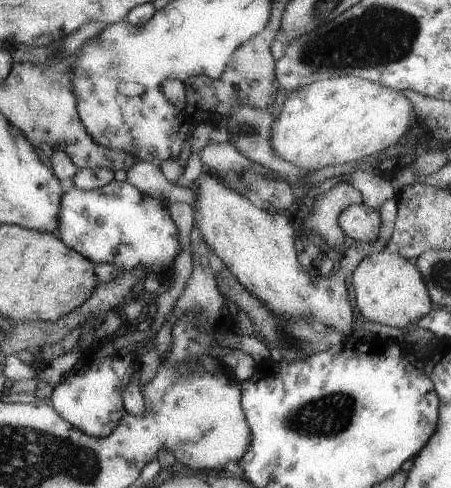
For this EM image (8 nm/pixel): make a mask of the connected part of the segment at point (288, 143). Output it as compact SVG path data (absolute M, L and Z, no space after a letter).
M340 75L314 81L284 95L280 99L281 113L271 126L271 146L278 157L305 170L307 174L324 166L362 161L398 143L404 138L404 132L410 130L410 112L412 109L416 110L412 100L407 98L404 92L354 75Z

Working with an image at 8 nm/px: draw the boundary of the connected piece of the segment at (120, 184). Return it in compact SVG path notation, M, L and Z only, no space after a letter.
M114 179L108 181L108 184L103 187L89 191L71 186L61 198L60 228L56 234L68 248L78 251L92 261L94 266L98 263L110 263L116 265L122 272L132 269L153 270L153 276L156 277L160 272L171 273L173 271L174 260L181 250L178 227L170 217L168 210L166 203L145 195L128 181Z

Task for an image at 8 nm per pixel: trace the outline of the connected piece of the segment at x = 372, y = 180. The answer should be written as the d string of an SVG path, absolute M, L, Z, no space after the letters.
M379 171L356 172L344 179L351 182L363 196L363 202L369 207L379 210L387 200L398 196L393 184L388 179L382 179L378 176Z

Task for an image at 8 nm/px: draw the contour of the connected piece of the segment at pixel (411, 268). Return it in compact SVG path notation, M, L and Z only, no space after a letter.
M380 251L368 255L352 273L357 308L366 318L396 328L415 328L418 321L432 310L428 284L415 261L401 254Z

